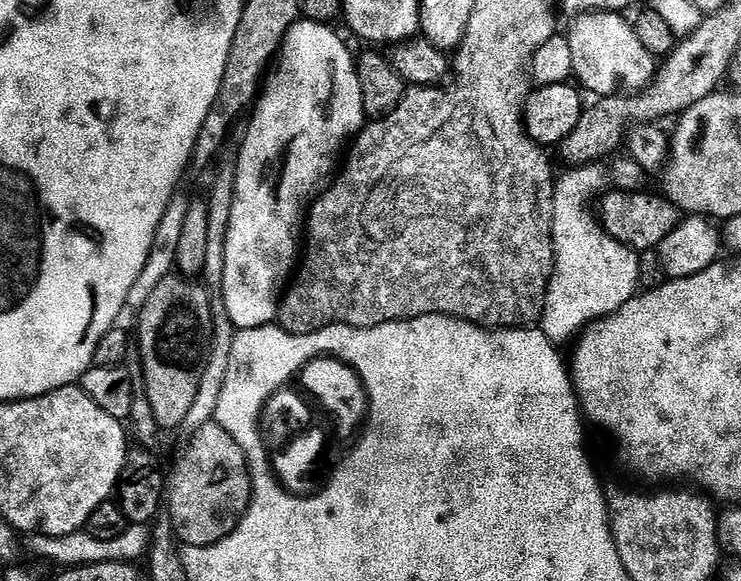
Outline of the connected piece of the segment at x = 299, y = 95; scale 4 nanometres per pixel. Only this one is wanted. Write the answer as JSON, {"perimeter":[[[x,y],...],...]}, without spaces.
{"perimeter":[[[307,18],[292,28],[290,38],[282,45],[284,62],[280,68],[284,72],[274,73],[272,80],[276,84],[263,89],[255,109],[256,116],[238,153],[236,197],[226,234],[224,274],[226,309],[237,330],[245,326],[265,328],[279,317],[281,299],[302,256],[306,217],[326,181],[337,171],[336,155],[340,147],[359,136],[366,124],[356,60],[334,29]]]}

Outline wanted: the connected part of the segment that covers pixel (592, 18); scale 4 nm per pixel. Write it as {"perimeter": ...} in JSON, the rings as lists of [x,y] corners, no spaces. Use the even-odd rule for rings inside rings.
{"perimeter":[[[589,12],[587,16],[579,17],[567,33],[568,41],[574,50],[574,76],[579,87],[585,93],[593,92],[596,96],[612,96],[619,88],[628,90],[644,90],[655,81],[658,73],[658,60],[652,57],[652,52],[640,41],[640,36],[624,21],[619,12]]]}

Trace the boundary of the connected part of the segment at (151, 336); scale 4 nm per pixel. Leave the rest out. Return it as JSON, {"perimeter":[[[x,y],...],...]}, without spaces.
{"perimeter":[[[173,274],[162,278],[138,316],[138,343],[154,414],[162,429],[179,429],[198,398],[204,369],[208,367],[213,341],[211,294],[199,279]]]}

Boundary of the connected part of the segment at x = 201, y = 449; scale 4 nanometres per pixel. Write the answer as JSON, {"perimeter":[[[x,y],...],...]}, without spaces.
{"perimeter":[[[208,423],[195,436],[188,449],[184,452],[184,458],[176,470],[176,481],[170,484],[170,504],[172,500],[172,513],[170,519],[176,526],[177,537],[185,545],[193,548],[205,548],[216,544],[222,538],[226,538],[236,530],[240,519],[246,514],[248,505],[252,503],[252,470],[248,466],[248,459],[234,442],[234,438],[220,424]]]}

